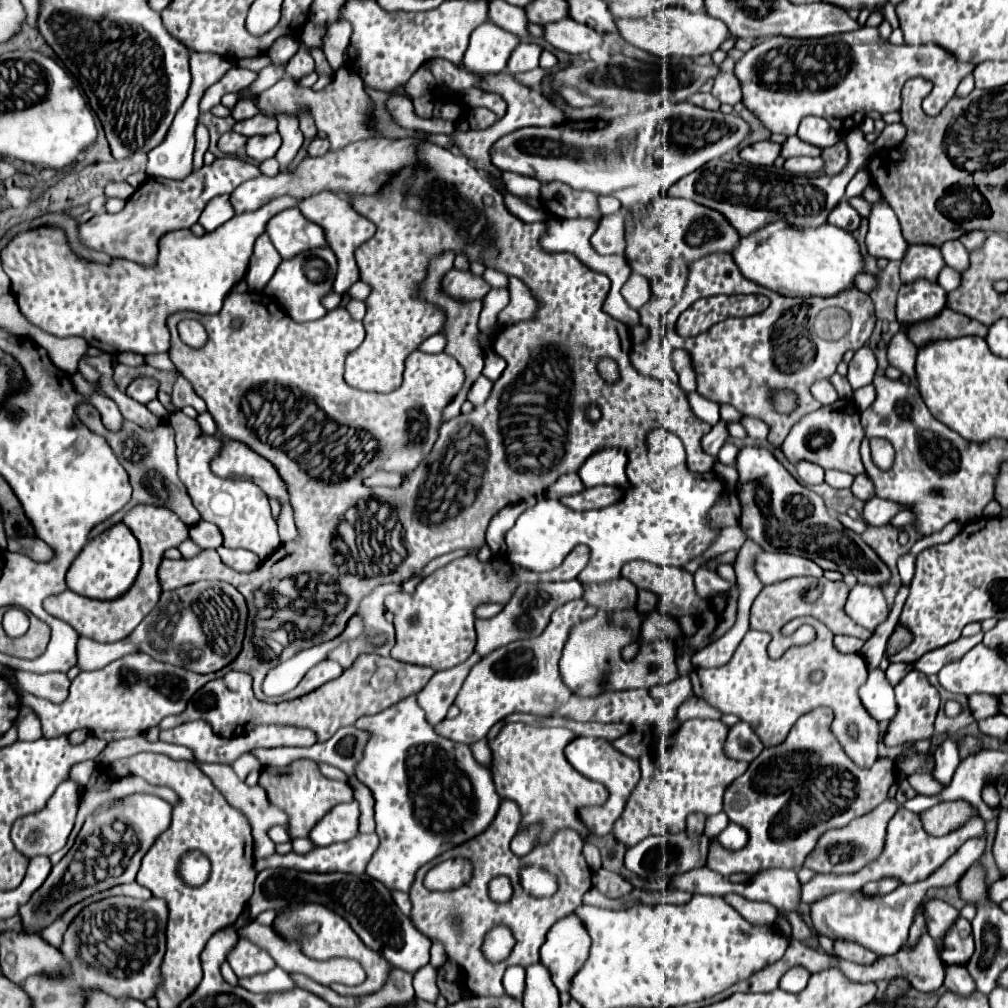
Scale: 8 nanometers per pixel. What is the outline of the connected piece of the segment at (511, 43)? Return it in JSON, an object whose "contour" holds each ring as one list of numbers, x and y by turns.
{"contour":[[486,22,470,36,470,46,460,66,472,74,500,74,518,44,520,40,514,34,506,34,500,26]]}

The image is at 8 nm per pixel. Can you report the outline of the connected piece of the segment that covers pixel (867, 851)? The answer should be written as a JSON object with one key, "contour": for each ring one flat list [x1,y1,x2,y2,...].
{"contour":[[886,800,870,814,864,814,862,818,856,818,854,822,850,822,850,826,828,830,818,840,818,848,808,854,804,866,812,868,814,872,832,872,832,874,850,874,868,866,878,858,878,854,882,854,884,840,886,840,886,824,896,814,896,810,898,810,898,804,892,800]]}

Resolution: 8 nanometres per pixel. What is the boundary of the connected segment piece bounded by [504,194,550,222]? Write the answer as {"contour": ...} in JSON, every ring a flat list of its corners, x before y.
{"contour":[[504,194,504,202,506,202,506,208,516,216,520,218,522,222,540,222,544,218,550,218,550,212,546,208,532,208,524,202,520,202,516,196,512,194]]}

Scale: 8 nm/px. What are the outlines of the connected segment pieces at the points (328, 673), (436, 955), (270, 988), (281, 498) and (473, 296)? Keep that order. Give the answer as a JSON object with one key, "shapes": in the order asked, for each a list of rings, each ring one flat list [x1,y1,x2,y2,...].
{"shapes":[[[324,660,324,662,320,662,320,664,316,664,314,668,308,670,308,674,302,678,300,686,296,686,292,692,284,694,282,698,272,698,272,700,274,700,274,702,280,702,280,700,300,698,300,696,304,696,304,694,320,688,322,684,338,678,342,672,344,672,344,670,342,670,342,666,340,666,338,662,334,662,334,660]],[[436,940,432,941,430,949,430,964,435,968,441,967,447,960,443,945]],[[278,966,266,974,258,974,254,978,240,980,240,986,250,992,288,992,288,990,298,988,296,982,292,980,292,976]],[[226,440,226,450,222,450,222,458,214,460,214,472,224,478,246,478,256,482,272,500,280,504,290,504,288,484,280,476,280,472,262,456,254,454,248,446,240,442]],[[454,268,446,274,446,278,442,280,442,286,452,298,464,298,464,300,480,300,490,290,490,286,486,286,484,278,474,276,470,270,460,272]]]}

